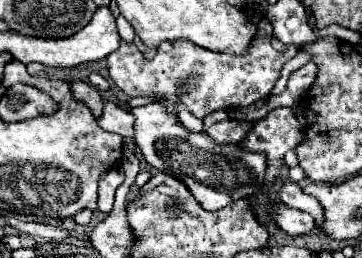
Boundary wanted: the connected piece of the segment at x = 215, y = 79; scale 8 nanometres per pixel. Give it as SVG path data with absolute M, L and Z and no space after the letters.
M258 20L258 34L250 48L242 56L210 52L198 48L192 42L178 40L174 44L162 42L156 58L146 60L136 44L122 42L116 52L108 56L110 78L126 96L162 96L160 102L166 110L176 112L176 104L186 104L194 116L204 118L214 110L230 110L240 106L250 106L260 98L270 96L282 66L298 52L296 46L288 46L284 54L276 52L270 44L272 26L268 20Z

